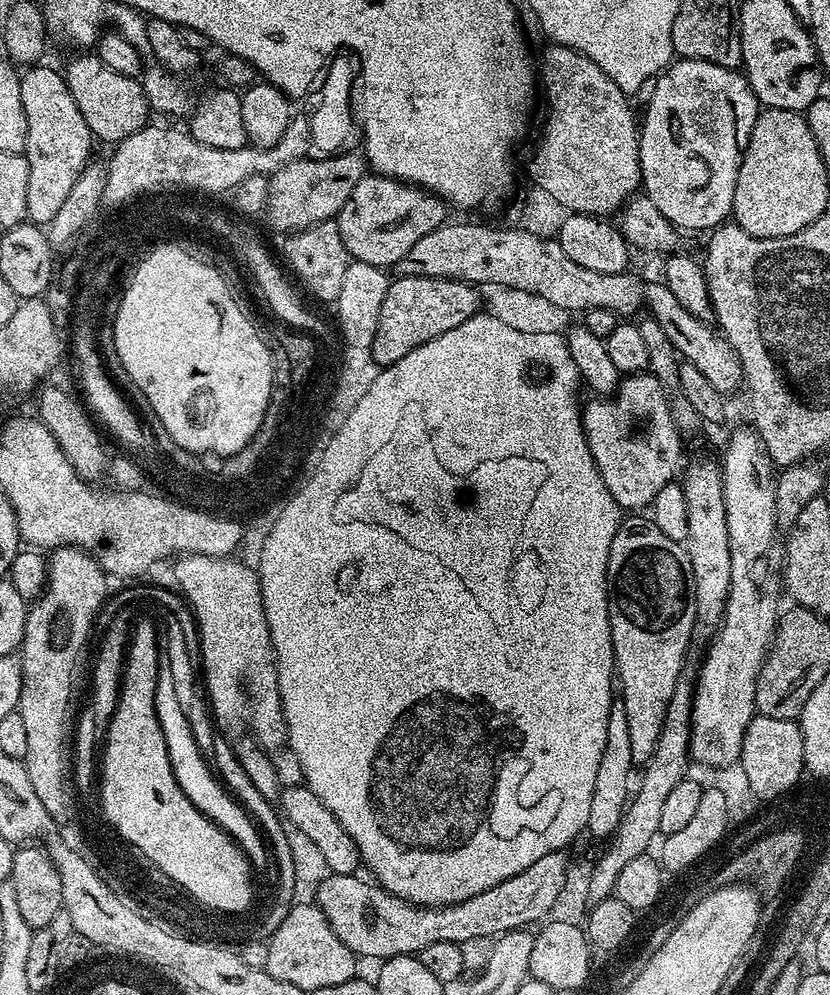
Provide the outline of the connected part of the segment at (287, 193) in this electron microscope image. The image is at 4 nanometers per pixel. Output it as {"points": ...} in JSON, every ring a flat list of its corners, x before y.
{"points":[[359,151,324,154,320,160,294,160,273,172,268,184,268,220,283,234,301,232,324,220,335,218,346,206,346,198,366,174,366,161]]}

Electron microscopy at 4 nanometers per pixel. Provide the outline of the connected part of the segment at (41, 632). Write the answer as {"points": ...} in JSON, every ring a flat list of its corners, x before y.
{"points":[[58,548,55,549,47,557,48,561,48,586,44,589,43,596,37,598,37,600,29,607,28,621,26,622,26,630,24,632,24,642,18,649,18,659,20,661,20,669,22,670,22,694,20,695,19,712,22,714,22,722,26,729,26,754,24,755,24,769,26,774,30,774,30,782,34,786,34,794,38,794,38,802,42,802,42,806,46,808,49,814,57,822,63,821,63,816,68,812,68,784,70,788,70,780,64,777,64,747,69,747,70,744,70,726,68,730,68,723,70,725,74,720,74,712,72,716,72,687,76,684,76,671,80,668,80,659,84,656,84,651,88,648,88,639,93,638,94,630,92,634,92,623,97,623,98,617,101,615,101,609,106,603,106,597,109,595,108,583,110,583,109,577,106,575,103,568,96,563,95,555,89,554,83,548]]}

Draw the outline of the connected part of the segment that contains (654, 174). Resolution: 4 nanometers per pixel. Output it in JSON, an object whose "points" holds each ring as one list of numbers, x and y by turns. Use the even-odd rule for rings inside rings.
{"points":[[673,59,672,63,663,69,660,75,656,77,651,88,652,101,649,102,648,109,645,110,644,116,642,112,642,123,639,125,640,178,642,181,643,195,648,196,650,202,654,202,654,206,658,206,658,210,662,210,664,217,669,220,677,230,685,230,684,228,708,228,707,230,715,230,732,216,734,186,738,182,738,166,742,166,744,147,748,144,756,116,762,111,762,105,760,101,756,99,754,90,750,86,750,82,743,71,727,68,726,66,718,66,714,62,706,62,705,60]]}

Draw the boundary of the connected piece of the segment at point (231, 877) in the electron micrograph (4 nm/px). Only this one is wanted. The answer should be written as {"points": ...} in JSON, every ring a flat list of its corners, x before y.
{"points":[[148,620,137,624,135,621,128,638,128,654,124,657,120,697,102,744,104,777,98,780,99,803,127,840,136,840,136,845,144,848,144,853,152,856,161,870,192,888,201,902,216,904,218,910,236,910,240,902,246,901,248,884,254,880,254,874,245,871,248,859,235,840,192,805,174,778,166,738,154,710,160,655,162,640,157,625,155,628]]}

